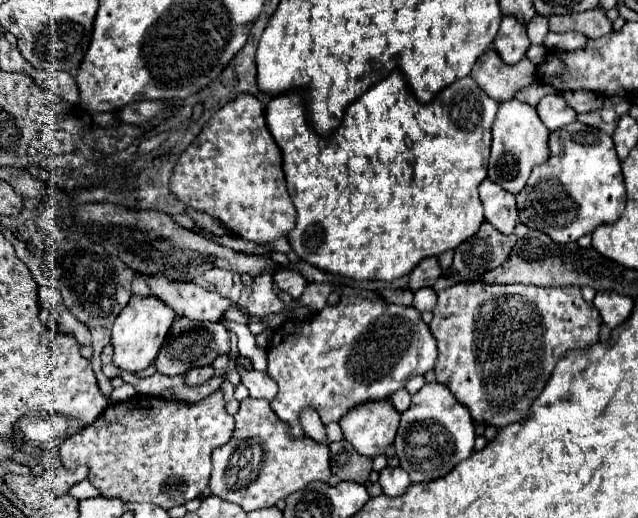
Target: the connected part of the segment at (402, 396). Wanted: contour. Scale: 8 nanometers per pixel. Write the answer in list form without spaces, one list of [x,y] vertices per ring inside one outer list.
[[[400,389],[400,391],[396,391],[396,393],[390,397],[390,401],[392,401],[392,405],[402,413],[402,411],[406,411],[408,405],[410,405],[410,393],[408,393],[406,389]]]

